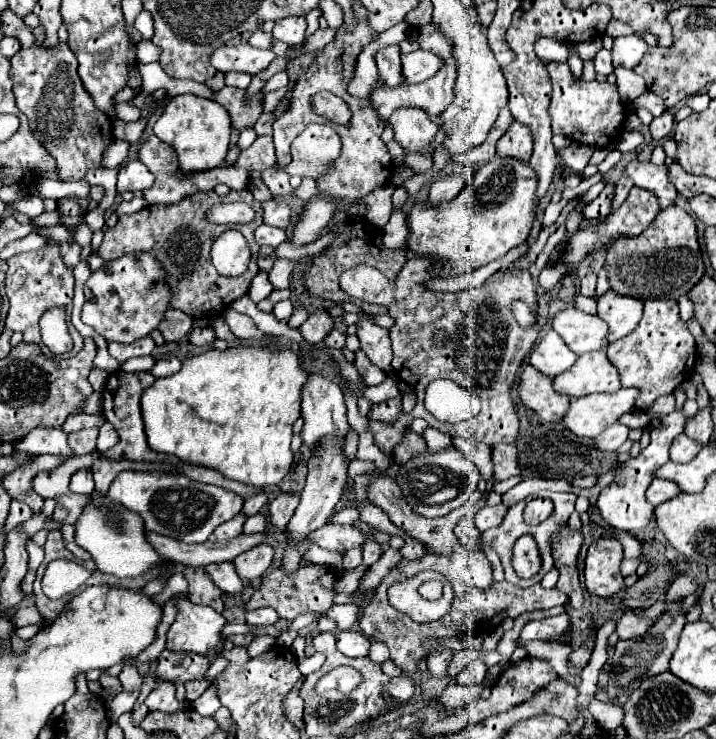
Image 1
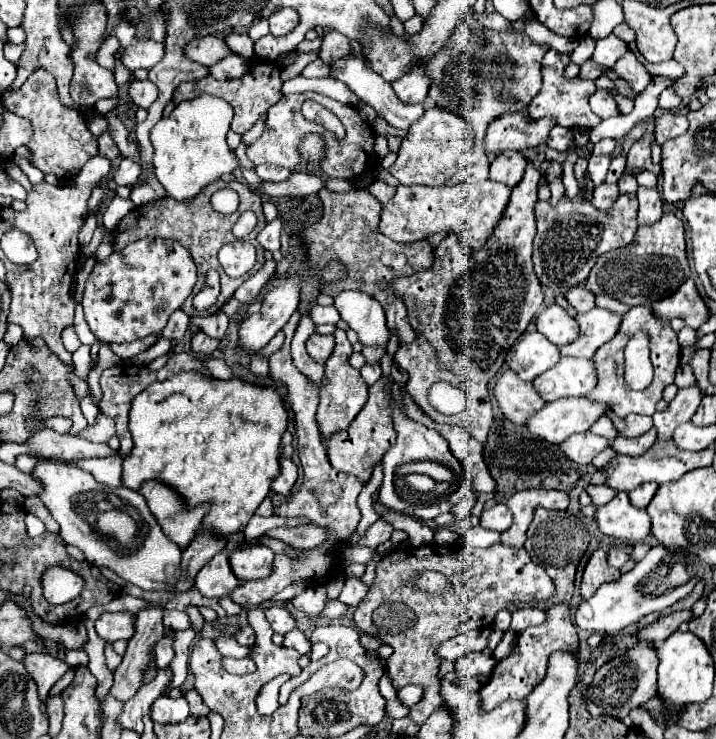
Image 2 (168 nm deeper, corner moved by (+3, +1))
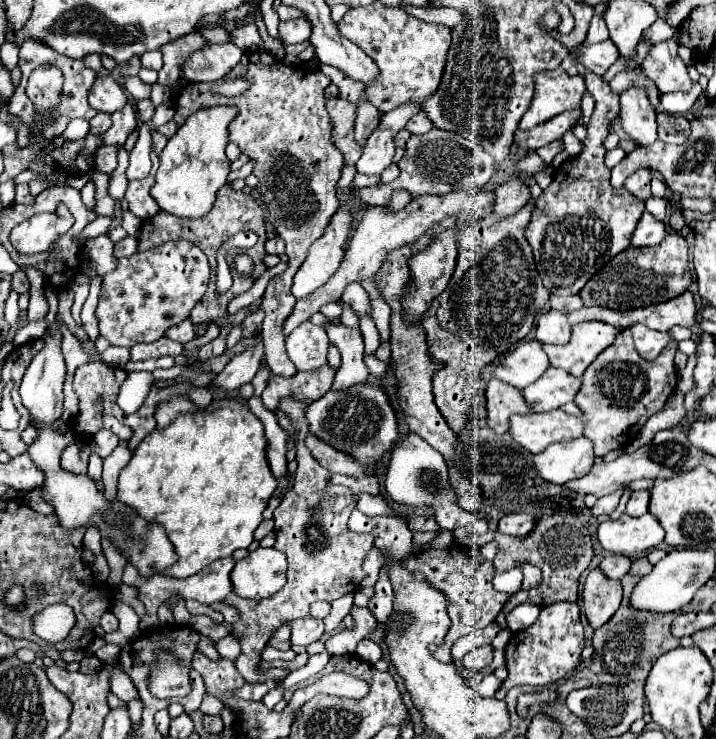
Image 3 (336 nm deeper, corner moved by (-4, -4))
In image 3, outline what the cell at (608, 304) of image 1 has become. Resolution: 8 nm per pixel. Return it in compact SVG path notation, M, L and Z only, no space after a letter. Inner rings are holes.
M582 322L572 328L572 338L566 346L544 344L544 352L550 358L550 366L558 366L574 376L582 376L584 370L614 342L616 336L618 330L606 322Z

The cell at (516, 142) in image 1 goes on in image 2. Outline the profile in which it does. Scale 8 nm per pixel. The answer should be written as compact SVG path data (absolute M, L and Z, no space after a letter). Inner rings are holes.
M503 151L489 169L489 179L497 181L497 183L505 183L507 187L515 187L525 173L525 165L527 161L523 159L523 155L519 151Z

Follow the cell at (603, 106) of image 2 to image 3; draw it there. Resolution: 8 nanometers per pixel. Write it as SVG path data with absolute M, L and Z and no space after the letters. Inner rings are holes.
M586 70L584 74L584 82L588 92L592 94L596 108L594 114L588 122L588 138L582 142L584 144L584 152L568 162L564 162L560 168L556 168L558 172L554 172L554 180L552 184L544 190L544 194L536 200L536 208L532 212L532 220L526 228L526 238L530 242L530 246L534 248L534 258L536 258L536 268L544 280L544 286L550 292L560 292L560 296L572 296L572 294L580 294L580 290L586 286L586 282L616 254L624 252L626 248L632 246L632 234L636 230L636 224L644 212L644 202L640 202L640 198L636 200L632 194L628 194L628 190L624 188L612 188L610 186L610 170L604 164L604 148L592 148L592 138L604 140L610 132L610 120L614 116L618 116L620 112L620 100L618 94L614 94L608 86L608 82L604 82L600 76L592 74L592 70Z

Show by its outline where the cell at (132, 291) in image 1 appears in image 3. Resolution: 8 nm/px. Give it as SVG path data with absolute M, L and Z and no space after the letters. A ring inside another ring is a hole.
M186 240L160 244L160 248L120 258L114 272L108 272L102 280L96 308L100 336L112 346L126 348L132 348L138 342L154 342L162 338L168 328L190 316L190 310L208 288L208 278L210 268L206 254Z

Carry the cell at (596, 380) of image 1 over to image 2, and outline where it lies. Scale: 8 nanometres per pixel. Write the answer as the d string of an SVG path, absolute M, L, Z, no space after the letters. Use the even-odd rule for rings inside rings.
M563 357L533 379L535 391L543 397L543 401L551 403L563 397L583 397L597 385L597 375L593 373L593 361L577 361L573 357Z

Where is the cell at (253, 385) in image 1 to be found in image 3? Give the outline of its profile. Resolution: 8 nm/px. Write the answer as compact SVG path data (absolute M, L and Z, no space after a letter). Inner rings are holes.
M178 394L156 408L156 420L154 432L140 442L130 462L120 472L118 500L134 508L142 518L164 524L178 554L178 562L164 574L188 578L214 560L232 556L234 550L252 544L254 530L262 522L262 512L278 488L278 480L266 458L268 440L264 424L238 398L220 398L212 402L212 408L202 410L186 394Z

